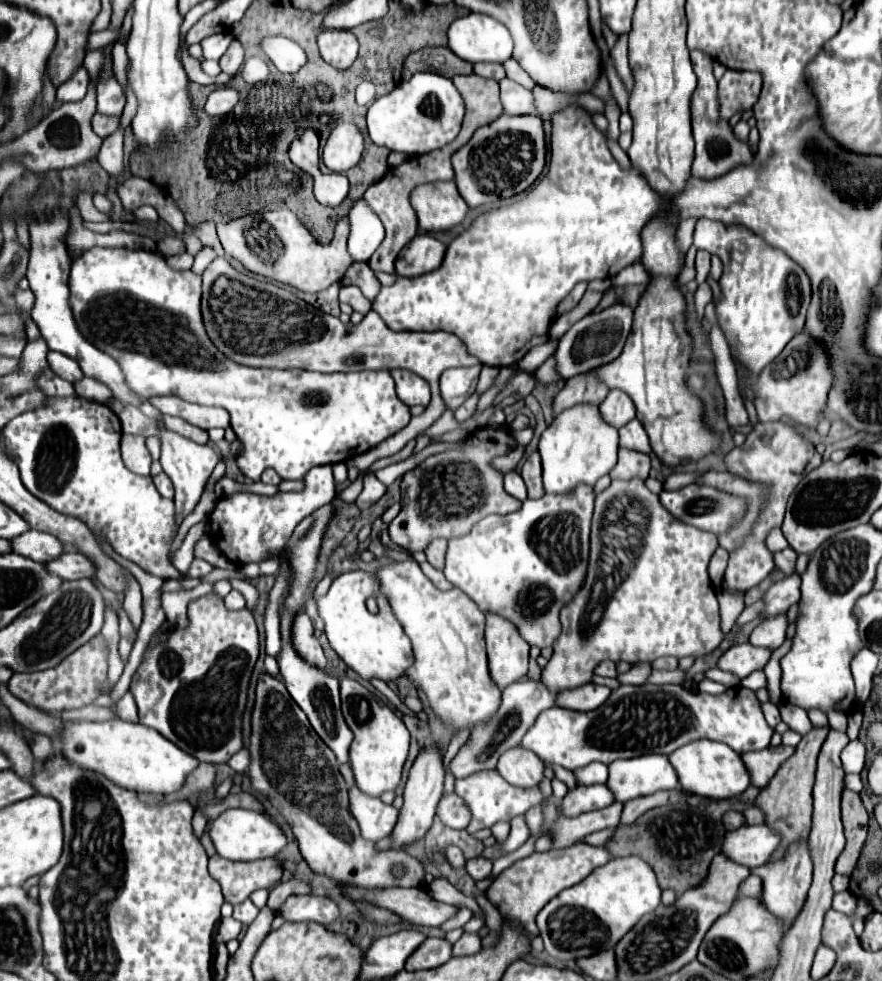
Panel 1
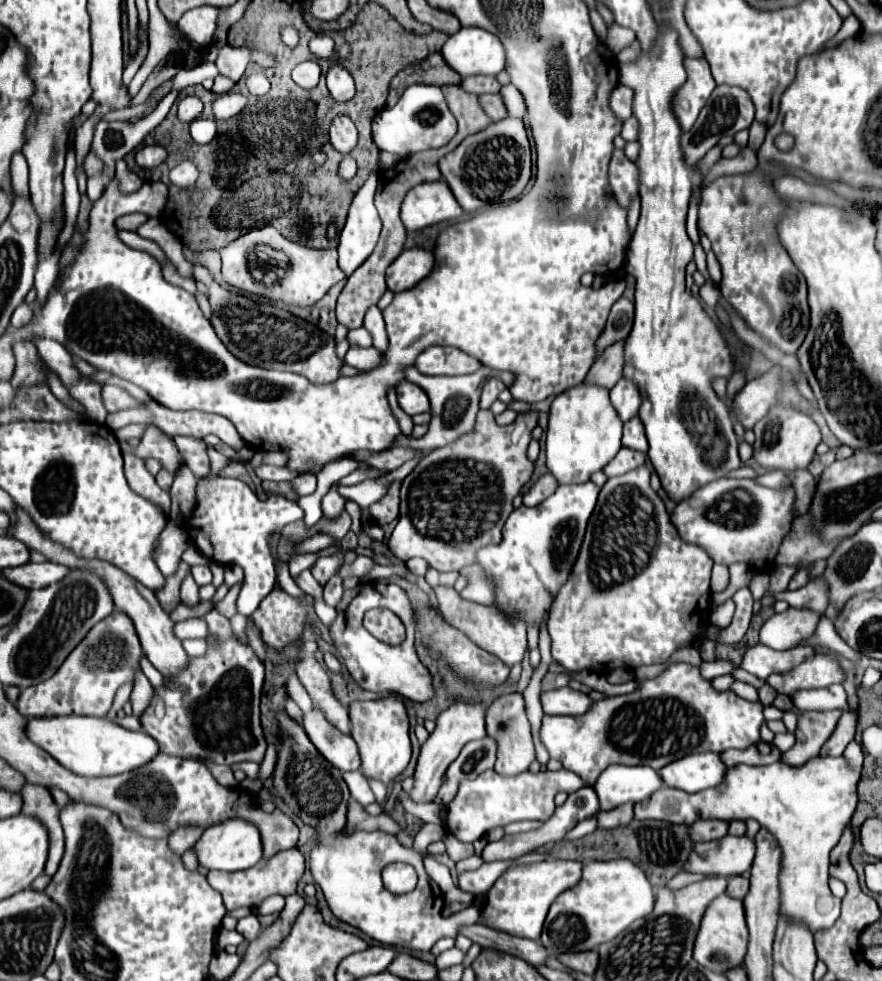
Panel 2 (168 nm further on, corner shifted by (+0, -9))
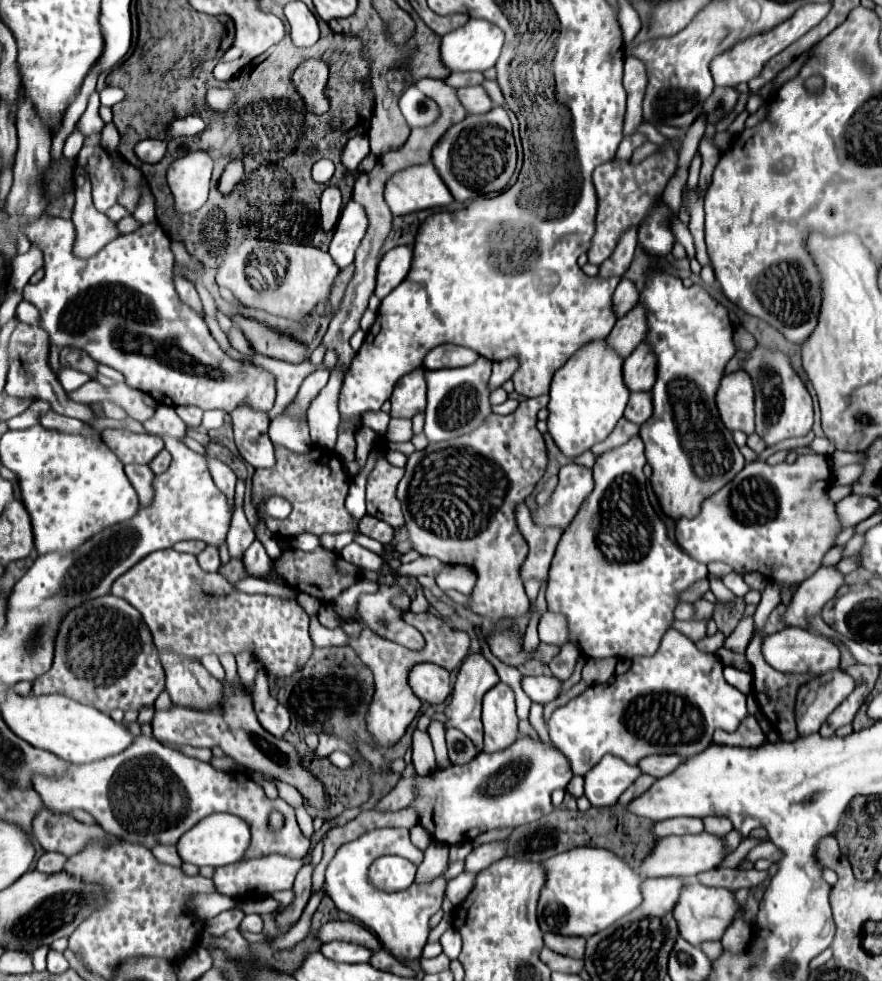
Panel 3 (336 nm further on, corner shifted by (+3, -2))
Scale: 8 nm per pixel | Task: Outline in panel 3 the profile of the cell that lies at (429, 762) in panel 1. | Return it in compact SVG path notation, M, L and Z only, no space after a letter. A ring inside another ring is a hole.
M473 653L469 657L465 657L465 661L461 663L459 671L457 671L457 679L455 679L455 687L453 687L453 695L449 701L449 707L445 709L449 721L447 727L457 727L461 729L469 739L473 739L475 747L479 747L483 751L483 725L481 725L481 699L483 695L499 683L499 675L495 671L495 667L481 655L481 653Z

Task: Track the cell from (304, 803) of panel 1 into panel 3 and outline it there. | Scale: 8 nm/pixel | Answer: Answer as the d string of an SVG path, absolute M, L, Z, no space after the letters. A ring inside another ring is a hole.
M405 827L373 829L337 849L325 873L325 891L341 911L349 913L351 917L359 919L367 929L371 929L381 939L383 947L391 951L391 955L397 955L397 959L403 961L413 961L419 959L423 953L423 947L429 937L429 919L441 909L447 883L443 877L437 877L435 883L421 887L413 883L409 889L397 893L379 891L369 885L367 871L369 865L381 855L401 855L413 861L415 865L423 861L423 851L419 851L409 841L409 831Z

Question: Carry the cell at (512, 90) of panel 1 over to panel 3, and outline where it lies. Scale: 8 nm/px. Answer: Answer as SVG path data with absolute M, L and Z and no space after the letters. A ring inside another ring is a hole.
M481 85L461 87L461 89L457 89L457 93L459 93L459 103L463 103L465 111L471 115L487 113L489 109L493 109L493 101L489 99L489 95L483 91Z

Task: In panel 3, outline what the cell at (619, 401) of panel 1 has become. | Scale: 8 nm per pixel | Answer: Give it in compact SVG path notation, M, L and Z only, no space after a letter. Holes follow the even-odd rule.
M641 341L641 345L635 347L635 351L625 359L623 379L631 391L649 391L653 387L653 383L655 383L655 355L651 355L651 347L647 347L647 343Z

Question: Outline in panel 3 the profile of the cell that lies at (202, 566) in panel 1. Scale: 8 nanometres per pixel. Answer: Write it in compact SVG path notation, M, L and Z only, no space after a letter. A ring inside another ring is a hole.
M207 545L207 547L197 555L197 559L199 559L199 565L201 565L205 571L215 573L215 571L219 569L219 565L221 565L221 561L219 561L219 547Z

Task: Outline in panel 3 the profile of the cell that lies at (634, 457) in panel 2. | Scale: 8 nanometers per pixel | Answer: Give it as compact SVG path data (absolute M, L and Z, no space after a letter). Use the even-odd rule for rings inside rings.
M619 419L619 423L615 425L615 431L611 431L611 435L607 439L603 439L603 443L595 443L595 447L591 447L591 451L595 455L601 455L601 453L605 453L613 447L619 447L619 445L627 443L637 433L639 433L639 425L627 423L627 419Z

